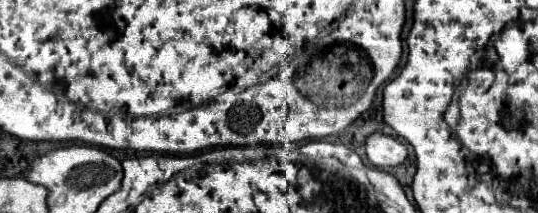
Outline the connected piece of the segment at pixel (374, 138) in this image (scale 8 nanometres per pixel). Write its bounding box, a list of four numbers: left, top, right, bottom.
[365,133,407,169]

